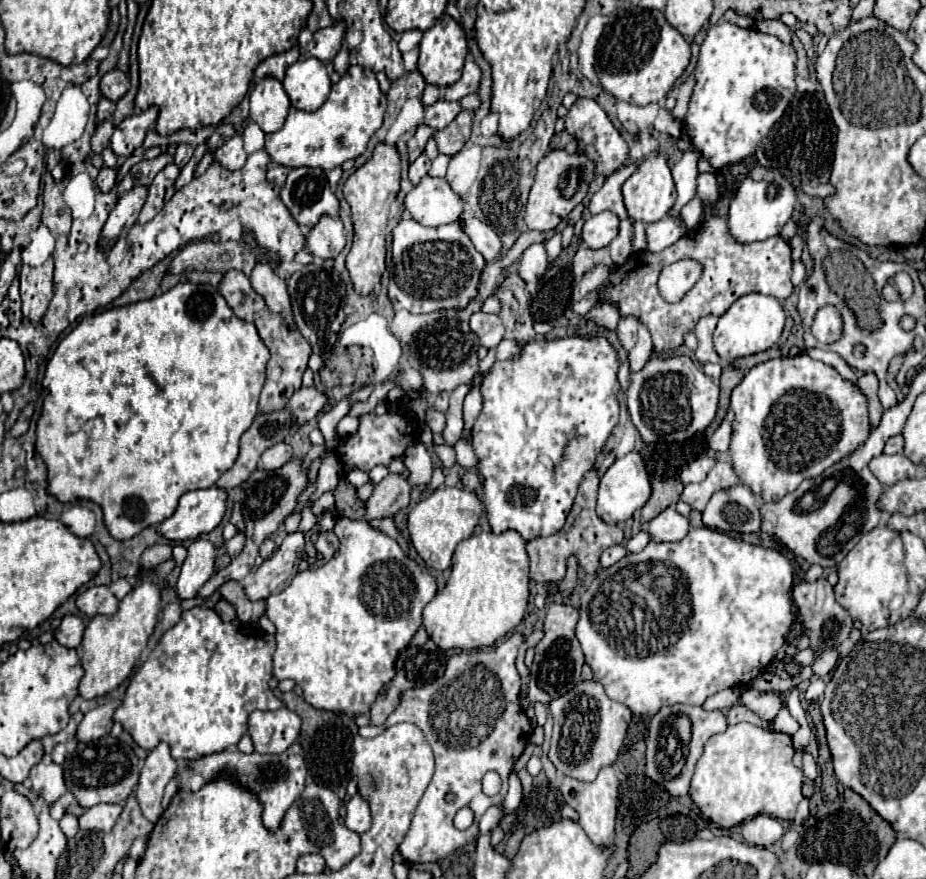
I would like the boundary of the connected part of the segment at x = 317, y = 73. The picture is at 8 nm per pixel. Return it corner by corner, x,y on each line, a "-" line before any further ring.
299,58
287,68
283,86
295,108
317,110
331,90
327,64
317,58

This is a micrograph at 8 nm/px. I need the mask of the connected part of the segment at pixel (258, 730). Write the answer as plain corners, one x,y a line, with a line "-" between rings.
279,708
275,712
255,710
247,720
247,734
253,746
261,754
281,754
299,736
301,718
289,708

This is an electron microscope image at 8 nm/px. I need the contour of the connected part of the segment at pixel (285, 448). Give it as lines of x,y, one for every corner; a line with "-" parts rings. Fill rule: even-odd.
279,442
279,444
275,444
275,446
271,446
271,448
265,450
265,454
261,456
261,468
265,468
265,470
277,470
283,464
287,464
291,458
293,458
291,446
285,444
285,442

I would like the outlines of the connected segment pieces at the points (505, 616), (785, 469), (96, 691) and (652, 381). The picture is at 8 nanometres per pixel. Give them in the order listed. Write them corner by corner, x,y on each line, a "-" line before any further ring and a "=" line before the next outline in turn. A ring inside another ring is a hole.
507,530
503,534
481,532
459,542
453,554
451,570
453,572
447,586
423,610
423,626
429,638
433,638
433,642
437,642
437,646
441,646
443,650
471,650
479,646
493,646
497,638
511,632
525,618
529,598
529,556
525,552
525,540
515,530
=
805,352
793,358
781,356
753,366
739,386
735,386
731,394
731,408
735,412
729,446
733,470
739,480
765,502
781,500
805,478
823,474
829,466
855,452
871,432
867,418
867,398
863,392
855,384
843,380
835,368
809,358
=
147,580
135,586
121,600
119,610
115,614
91,618
89,626
85,628
83,644
81,644
81,664
85,676
81,678
79,694
83,698
91,700
103,696
129,678
139,654
143,652
143,648
149,642
149,636
153,634
159,610
161,610
161,590
157,584
=
689,356
651,358
639,372
629,374
627,410
643,442
681,442
695,432
705,430
717,412
719,384
715,384
701,366

